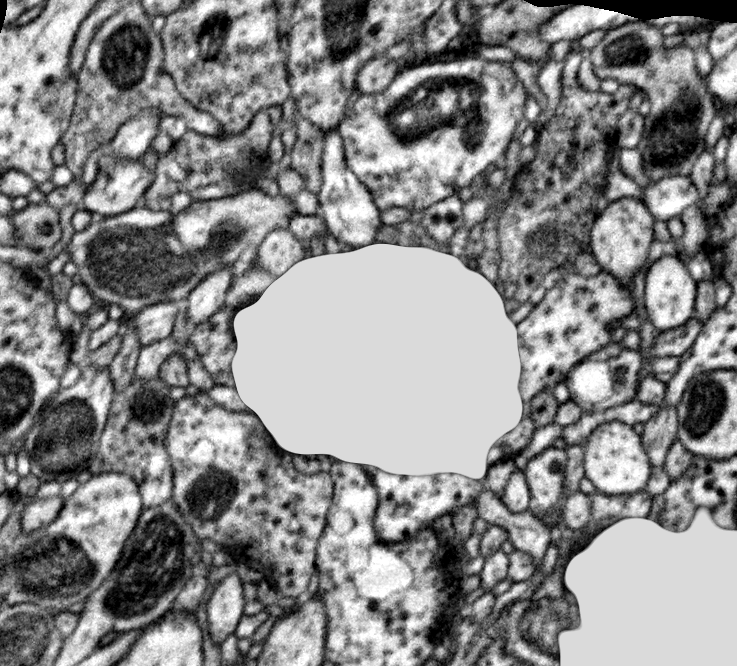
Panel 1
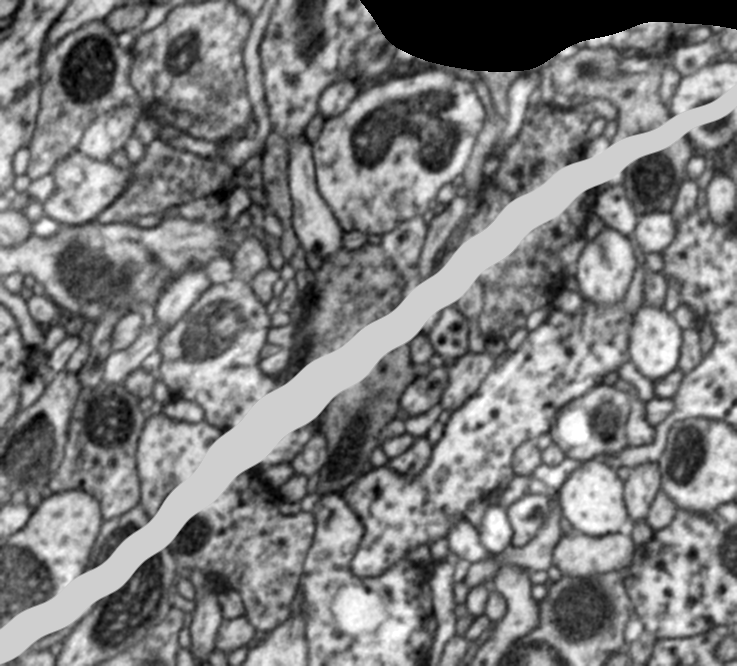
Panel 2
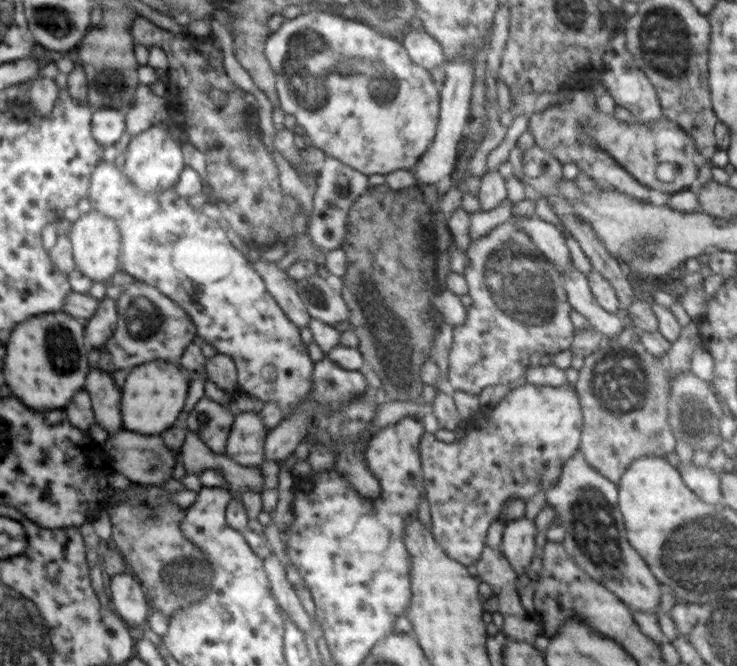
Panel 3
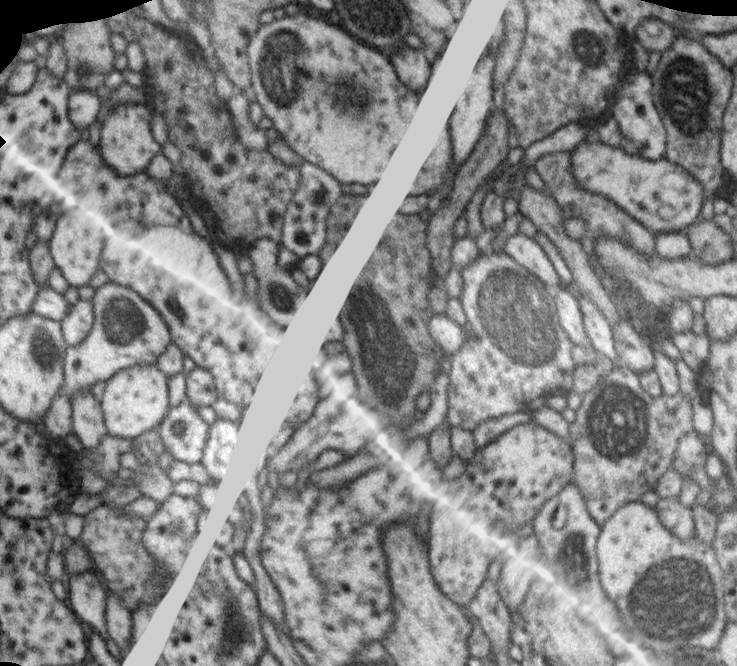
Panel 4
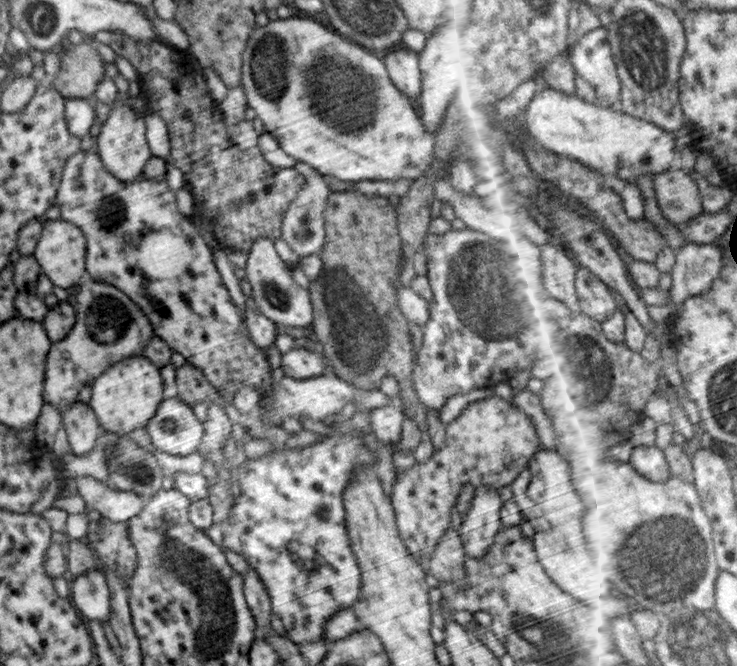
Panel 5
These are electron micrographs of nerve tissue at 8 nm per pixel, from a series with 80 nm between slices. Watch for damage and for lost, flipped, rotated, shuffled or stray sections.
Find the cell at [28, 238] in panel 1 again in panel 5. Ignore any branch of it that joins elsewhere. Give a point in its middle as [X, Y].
[678, 197]

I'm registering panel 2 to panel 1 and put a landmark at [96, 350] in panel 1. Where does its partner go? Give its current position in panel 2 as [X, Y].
[59, 364]

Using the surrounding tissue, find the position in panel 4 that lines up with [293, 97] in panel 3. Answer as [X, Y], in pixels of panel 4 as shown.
[274, 99]

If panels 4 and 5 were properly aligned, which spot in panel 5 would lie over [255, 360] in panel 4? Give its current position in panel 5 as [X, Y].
[246, 354]

